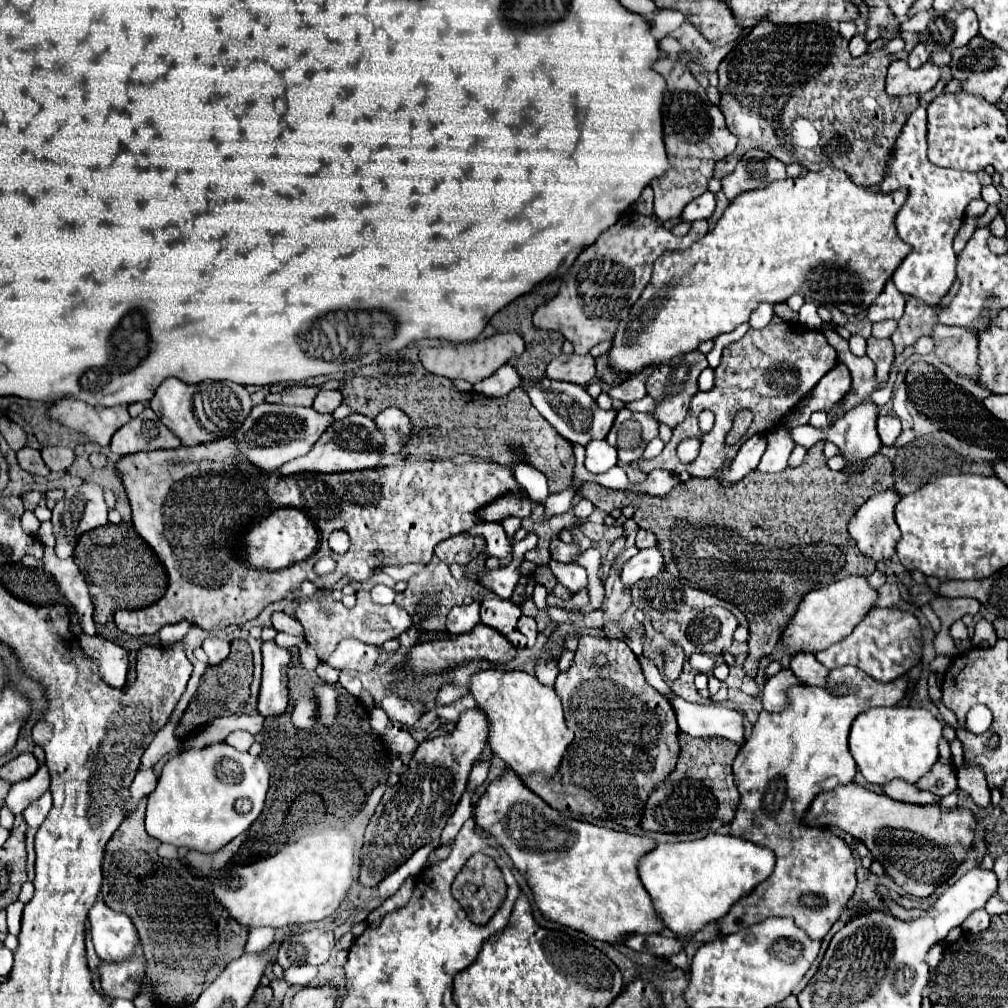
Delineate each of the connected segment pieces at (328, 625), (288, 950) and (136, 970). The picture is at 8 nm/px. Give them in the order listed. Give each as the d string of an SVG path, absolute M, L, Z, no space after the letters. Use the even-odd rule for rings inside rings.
M365 590L357 592L357 604L353 608L345 608L341 602L333 600L331 592L315 594L307 600L297 602L295 618L303 624L305 640L315 648L321 662L325 662L331 656L331 652L337 648L337 644L343 638L357 638L365 644L381 646L387 640L399 638L399 634L411 626L411 616L407 614L405 608L399 608L397 604L387 604L387 606L375 604L369 592ZM325 612L333 612L333 614L325 614Z
M315 928L303 934L293 934L281 942L277 962L281 964L281 968L301 966L301 964L319 966L329 960L333 946L335 946L333 932Z
M139 946L137 956L121 962L121 964L107 964L101 962L99 966L99 976L101 976L101 986L109 998L127 998L133 1000L137 984L131 980L137 974L145 972L145 958L143 958L143 948Z

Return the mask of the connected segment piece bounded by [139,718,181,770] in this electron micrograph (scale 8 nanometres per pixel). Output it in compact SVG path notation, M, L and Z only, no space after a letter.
M177 718L175 722L169 722L165 728L161 728L161 730L155 734L153 742L149 744L149 748L145 750L145 754L143 754L143 758L141 758L141 766L139 766L141 770L153 768L167 752L179 748L179 740L175 738L175 726L179 724L179 720L181 720L181 718Z

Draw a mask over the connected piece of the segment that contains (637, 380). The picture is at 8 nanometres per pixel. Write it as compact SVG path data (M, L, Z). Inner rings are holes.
M651 365L645 368L641 373L637 374L637 376L633 376L633 378L629 378L627 382L623 382L623 386L613 386L611 390L609 390L609 396L611 396L611 400L621 400L621 402L633 402L633 400L639 400L639 398L643 398L647 392L645 392L645 382L652 374L655 365Z

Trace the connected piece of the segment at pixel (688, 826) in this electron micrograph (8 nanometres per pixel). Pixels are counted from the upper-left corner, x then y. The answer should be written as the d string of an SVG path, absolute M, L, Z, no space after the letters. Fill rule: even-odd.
M677 734L679 738L679 758L675 770L649 794L645 802L645 812L641 816L641 828L653 832L699 832L699 830L719 830L729 824L735 816L739 804L739 792L733 782L731 764L739 752L739 746L725 738L693 738L689 734ZM709 768L725 768L723 778L713 780Z

